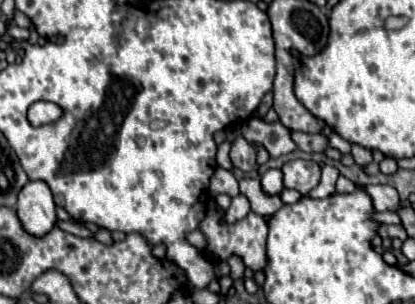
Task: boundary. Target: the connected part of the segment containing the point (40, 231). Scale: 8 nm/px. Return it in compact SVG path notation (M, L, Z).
M29 181L17 199L17 217L23 229L33 237L43 237L57 225L55 203L43 181Z

